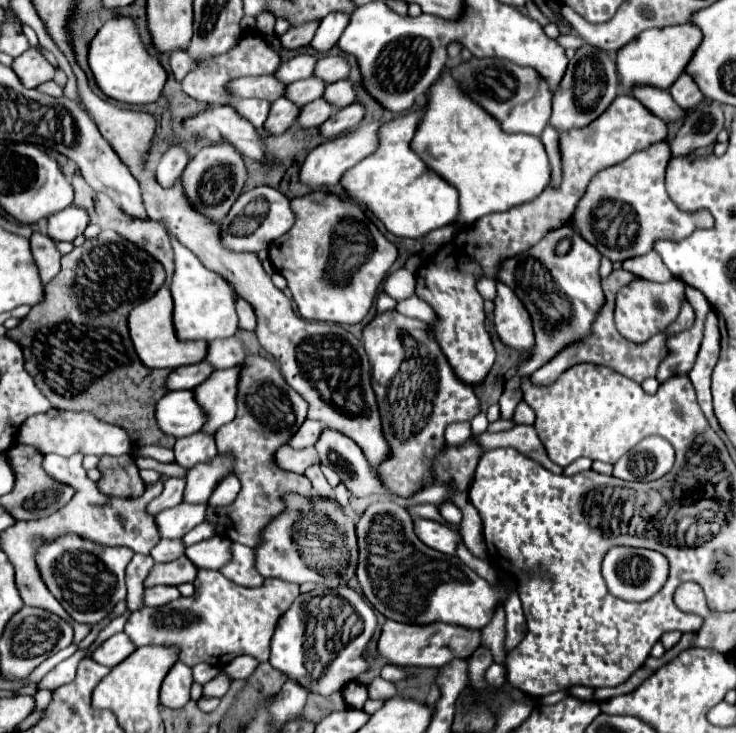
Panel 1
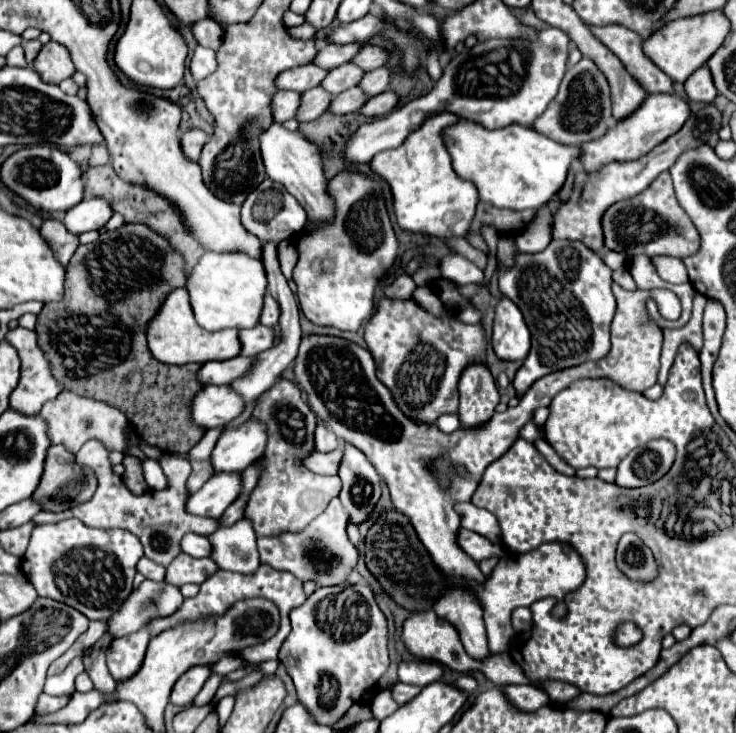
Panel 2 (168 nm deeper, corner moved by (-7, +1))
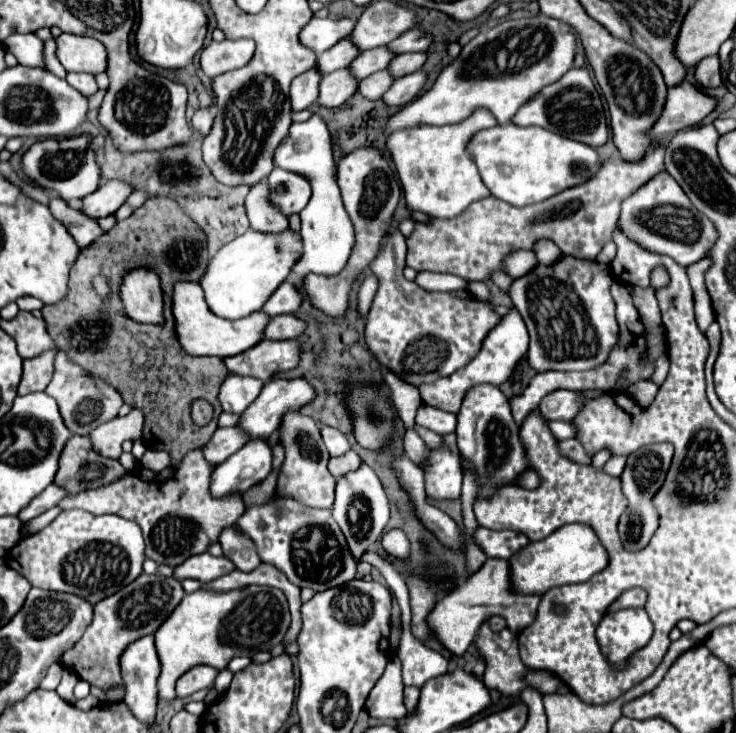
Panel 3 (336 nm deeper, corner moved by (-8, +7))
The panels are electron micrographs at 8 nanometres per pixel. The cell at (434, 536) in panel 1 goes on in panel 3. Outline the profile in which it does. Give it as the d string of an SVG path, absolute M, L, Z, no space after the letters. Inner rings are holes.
M478 526L474 530L474 544L488 556L488 558L510 558L514 552L528 544L528 538L520 532L510 530L488 530Z

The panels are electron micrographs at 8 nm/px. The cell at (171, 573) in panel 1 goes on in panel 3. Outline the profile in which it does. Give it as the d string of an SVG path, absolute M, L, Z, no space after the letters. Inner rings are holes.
M202 552L198 556L192 556L190 560L184 560L182 564L178 564L174 568L174 578L176 580L186 580L186 578L194 578L198 582L210 582L222 574L228 574L234 570L234 564L220 556L212 556L208 552Z

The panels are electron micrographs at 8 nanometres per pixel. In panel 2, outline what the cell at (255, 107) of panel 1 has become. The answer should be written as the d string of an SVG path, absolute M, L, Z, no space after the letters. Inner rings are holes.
M279 90L273 96L273 116L275 116L275 122L283 124L285 120L295 118L297 110L299 110L299 100L301 100L299 92L295 92L295 90Z

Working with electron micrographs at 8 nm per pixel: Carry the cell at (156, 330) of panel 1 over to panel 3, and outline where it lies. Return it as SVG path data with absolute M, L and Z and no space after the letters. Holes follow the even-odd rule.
M178 282L174 284L174 306L172 314L176 320L176 336L180 346L190 356L234 356L248 348L252 348L256 342L262 340L262 330L268 324L268 316L264 312L254 312L252 316L240 318L240 320L224 320L210 312L204 292L198 282Z

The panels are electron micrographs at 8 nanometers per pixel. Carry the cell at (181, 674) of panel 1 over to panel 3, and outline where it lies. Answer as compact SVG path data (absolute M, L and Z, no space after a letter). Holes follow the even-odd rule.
M194 666L192 670L188 670L186 674L182 674L182 678L176 682L176 694L178 698L186 698L202 688L210 688L214 684L218 676L216 668L210 666Z

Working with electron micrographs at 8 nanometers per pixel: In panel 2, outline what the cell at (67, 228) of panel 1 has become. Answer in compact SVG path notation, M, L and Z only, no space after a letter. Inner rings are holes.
M93 196L93 198L85 198L81 204L67 210L63 222L73 234L83 234L89 230L103 228L111 216L113 216L113 208L109 200L101 196Z

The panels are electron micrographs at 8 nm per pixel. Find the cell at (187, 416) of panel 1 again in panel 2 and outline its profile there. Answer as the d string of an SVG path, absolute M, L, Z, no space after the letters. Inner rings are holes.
M205 386L193 400L191 416L199 426L225 426L243 414L245 400L231 386Z

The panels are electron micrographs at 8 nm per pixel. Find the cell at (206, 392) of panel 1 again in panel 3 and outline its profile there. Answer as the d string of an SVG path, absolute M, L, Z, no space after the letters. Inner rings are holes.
M266 182L250 188L250 194L246 196L246 212L250 218L250 228L258 232L282 232L288 228L288 218L280 214L280 210L270 204L270 192L266 188Z

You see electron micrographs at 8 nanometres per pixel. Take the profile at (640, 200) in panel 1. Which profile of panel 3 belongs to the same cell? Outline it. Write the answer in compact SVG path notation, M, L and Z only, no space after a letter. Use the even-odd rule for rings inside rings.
M660 172L622 202L618 228L622 228L622 232L626 232L638 246L648 252L666 254L680 266L690 266L702 260L718 238L714 224L692 206L680 184L668 172Z

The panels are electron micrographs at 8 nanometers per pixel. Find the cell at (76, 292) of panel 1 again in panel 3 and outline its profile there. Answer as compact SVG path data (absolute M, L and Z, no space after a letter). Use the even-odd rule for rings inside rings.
M150 198L146 200L130 218L116 222L112 230L108 230L104 236L94 240L94 244L80 250L78 260L74 262L74 268L70 270L70 282L68 282L68 296L66 300L60 300L58 304L44 306L42 316L48 322L48 332L56 344L58 350L64 350L74 364L78 364L82 370L90 372L92 376L98 376L106 380L112 388L116 388L126 404L132 408L138 408L144 412L144 436L142 442L146 448L154 450L166 450L172 460L182 460L182 456L190 450L202 448L218 428L218 416L222 412L216 394L222 384L222 380L228 376L228 370L224 368L222 360L214 356L202 356L194 358L188 356L176 336L174 336L174 318L172 318L172 286L178 280L192 280L198 282L208 266L208 252L206 252L206 236L202 230L178 208L178 204L170 198ZM134 268L150 268L158 274L162 292L164 292L164 322L162 324L138 324L130 320L120 302L120 280L122 274L134 270ZM94 276L104 276L110 292L108 298L100 298L92 286ZM204 398L214 406L214 418L210 424L202 426L202 430L192 422L190 408L192 402Z

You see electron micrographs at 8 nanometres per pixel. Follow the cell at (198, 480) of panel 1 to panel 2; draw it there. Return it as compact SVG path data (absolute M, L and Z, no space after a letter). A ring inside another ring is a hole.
M249 418L235 428L227 428L213 454L211 462L215 472L243 472L251 462L263 456L267 446L267 428L257 418Z

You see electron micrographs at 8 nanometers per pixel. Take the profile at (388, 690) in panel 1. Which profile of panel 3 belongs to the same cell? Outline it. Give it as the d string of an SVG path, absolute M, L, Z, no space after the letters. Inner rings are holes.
M404 688L404 704L406 704L408 712L412 712L416 708L418 696L420 696L420 688Z

